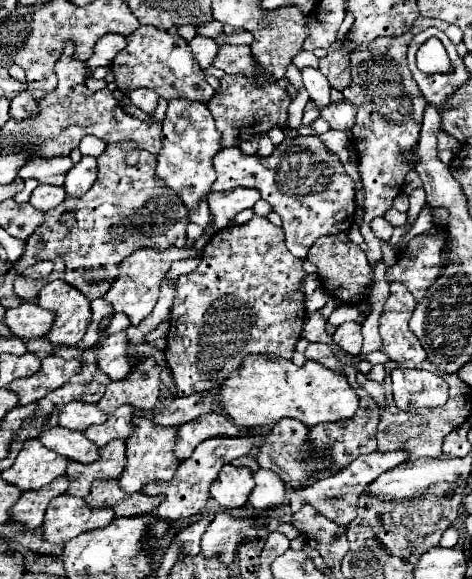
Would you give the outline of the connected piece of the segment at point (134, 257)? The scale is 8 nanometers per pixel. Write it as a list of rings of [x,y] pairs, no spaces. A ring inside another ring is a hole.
[[[191,245],[185,247],[167,247],[167,249],[157,249],[157,247],[139,247],[135,249],[129,257],[125,257],[119,265],[119,275],[115,277],[115,281],[111,283],[111,289],[105,293],[105,299],[113,305],[115,311],[125,313],[133,325],[139,325],[141,319],[145,319],[159,297],[159,285],[163,281],[163,277],[167,275],[169,267],[173,261],[177,259],[191,259],[197,257],[199,251]]]

